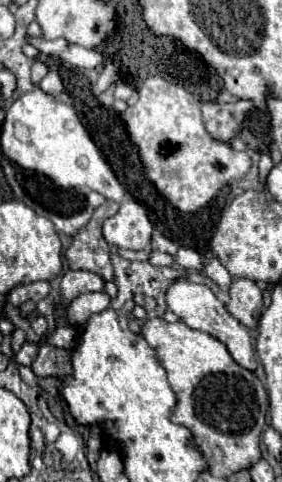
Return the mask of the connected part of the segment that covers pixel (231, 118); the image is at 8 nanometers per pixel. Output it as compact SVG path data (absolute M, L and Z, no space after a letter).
M251 101L237 103L203 103L203 125L209 135L221 143L229 143L241 129L243 117L251 109Z

